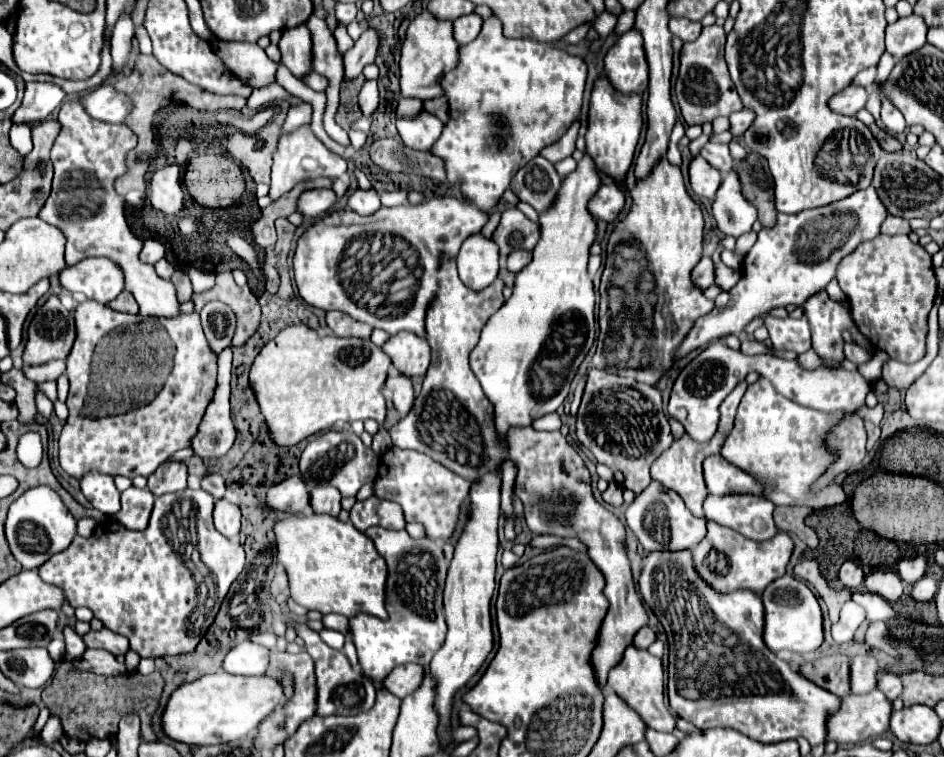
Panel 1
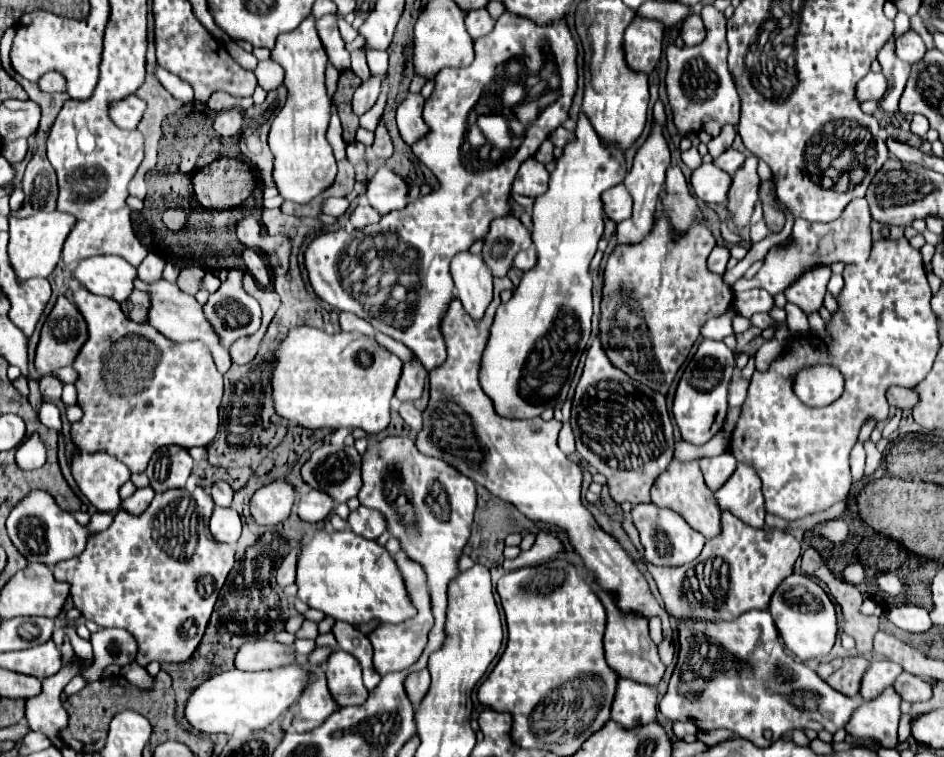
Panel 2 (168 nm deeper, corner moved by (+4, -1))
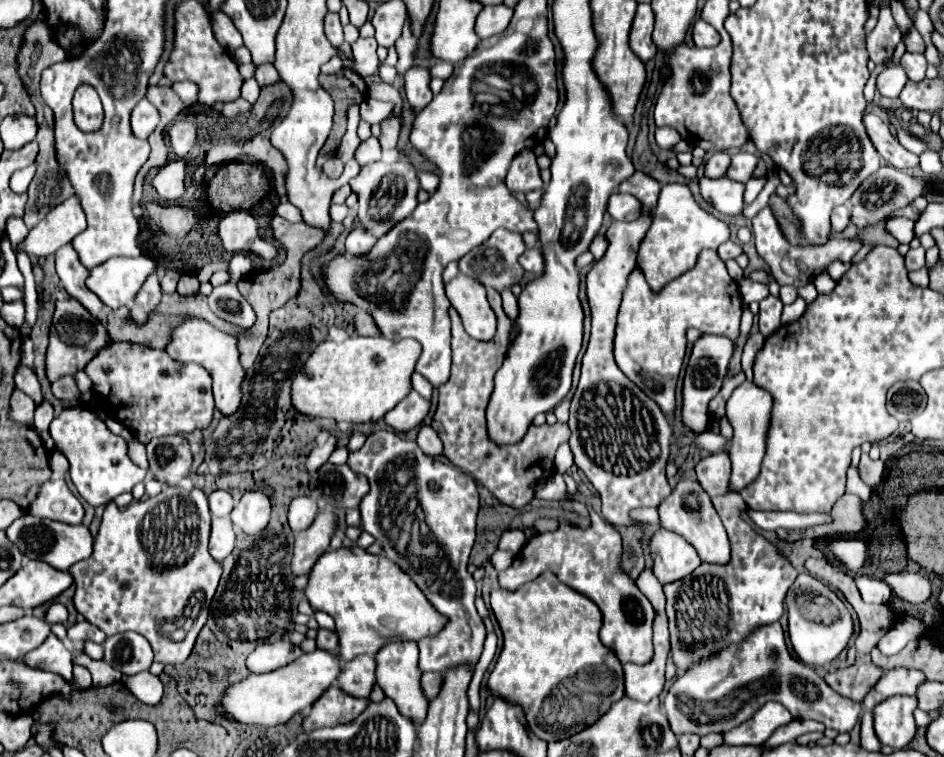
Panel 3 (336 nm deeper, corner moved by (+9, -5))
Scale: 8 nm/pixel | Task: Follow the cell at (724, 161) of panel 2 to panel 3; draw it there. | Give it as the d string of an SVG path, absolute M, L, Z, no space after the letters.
M736 153L732 155L732 169L728 169L728 177L740 183L746 183L748 179L752 179L752 173L758 165L758 157L750 155L750 153Z

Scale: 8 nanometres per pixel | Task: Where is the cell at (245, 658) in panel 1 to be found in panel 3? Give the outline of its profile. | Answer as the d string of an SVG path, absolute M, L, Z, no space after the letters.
M284 637L268 645L260 645L256 651L248 655L246 665L252 673L270 673L274 669L280 669L296 661L300 655L302 655L302 649L298 645L292 645L290 637Z

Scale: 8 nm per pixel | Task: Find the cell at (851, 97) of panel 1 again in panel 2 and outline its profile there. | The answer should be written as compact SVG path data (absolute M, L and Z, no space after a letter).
M867 73L855 87L855 99L863 101L877 101L885 93L885 77L883 73Z

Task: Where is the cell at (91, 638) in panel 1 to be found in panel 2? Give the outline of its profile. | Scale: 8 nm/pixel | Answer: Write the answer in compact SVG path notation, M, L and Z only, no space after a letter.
M99 629L97 633L91 635L89 641L93 645L95 663L93 667L83 671L83 677L87 677L87 681L97 681L107 665L123 667L131 663L137 655L133 635L127 633L125 629Z

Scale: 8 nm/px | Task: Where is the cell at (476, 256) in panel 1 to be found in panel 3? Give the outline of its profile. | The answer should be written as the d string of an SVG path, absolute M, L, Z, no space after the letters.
M454 277L446 285L446 297L458 311L464 331L476 341L490 341L496 335L496 315L488 305L486 289L468 281L468 277Z

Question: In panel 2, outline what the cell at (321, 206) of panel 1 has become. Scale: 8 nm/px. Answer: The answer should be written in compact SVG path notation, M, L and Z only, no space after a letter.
M329 197L323 201L321 205L321 211L325 215L333 215L333 217L341 217L349 207L349 201L347 199L337 199L337 197Z

